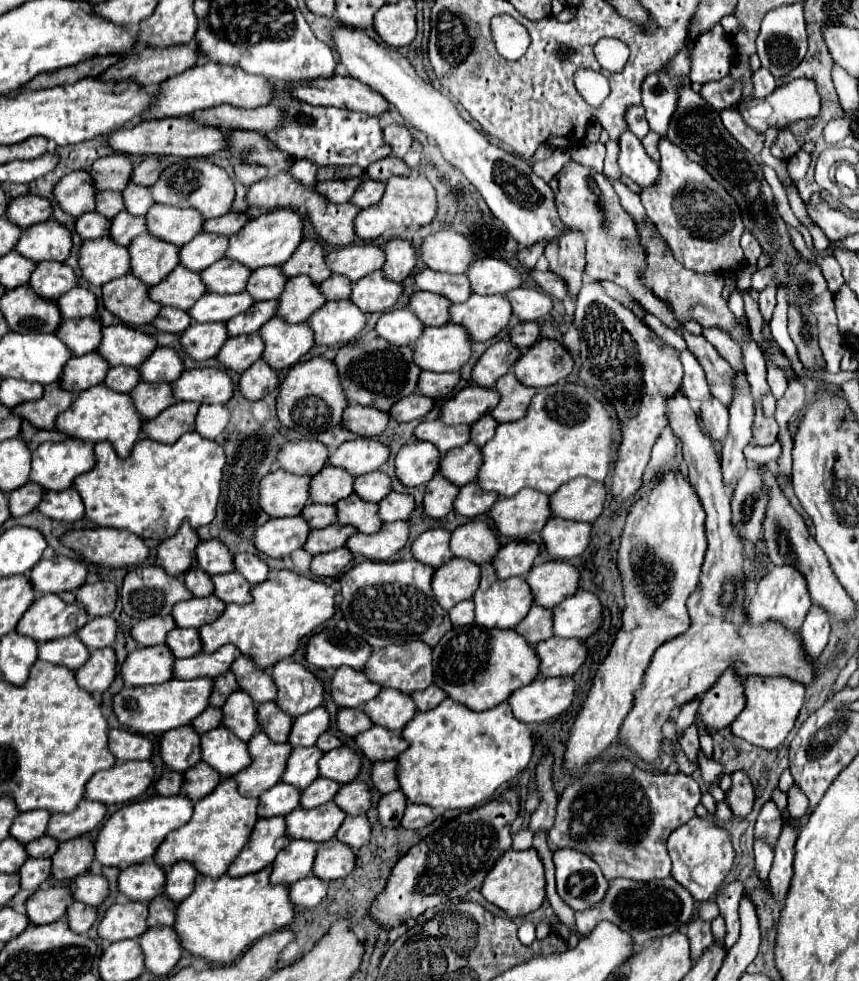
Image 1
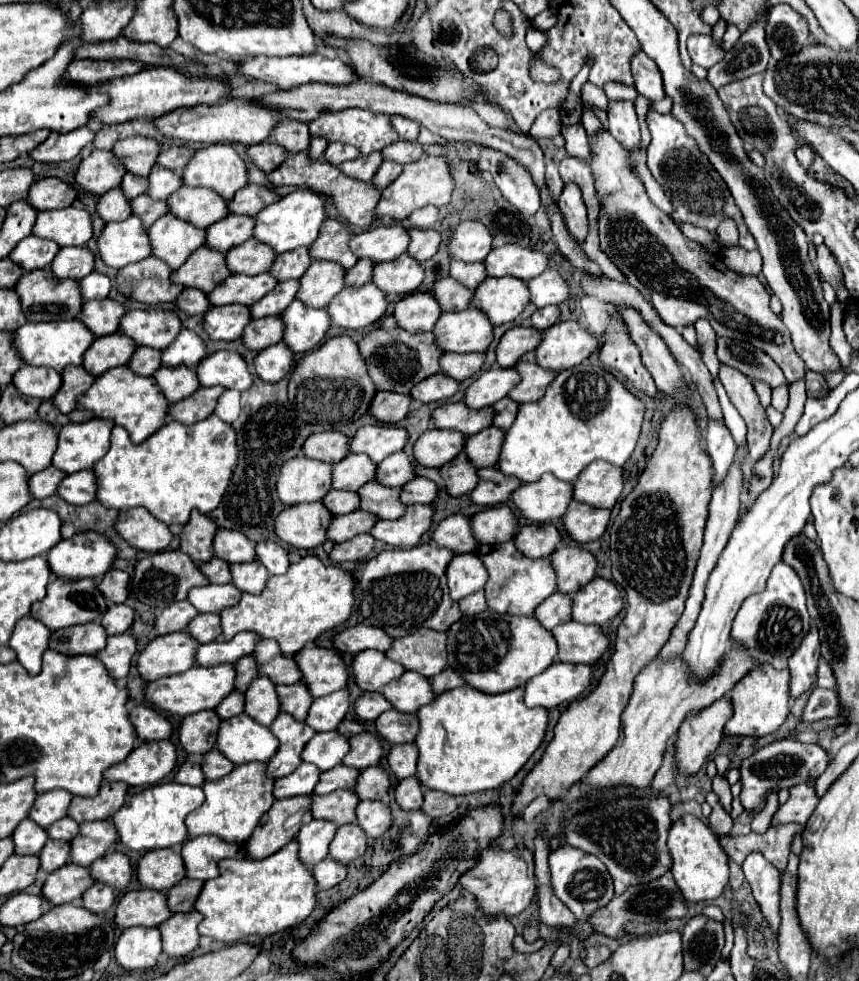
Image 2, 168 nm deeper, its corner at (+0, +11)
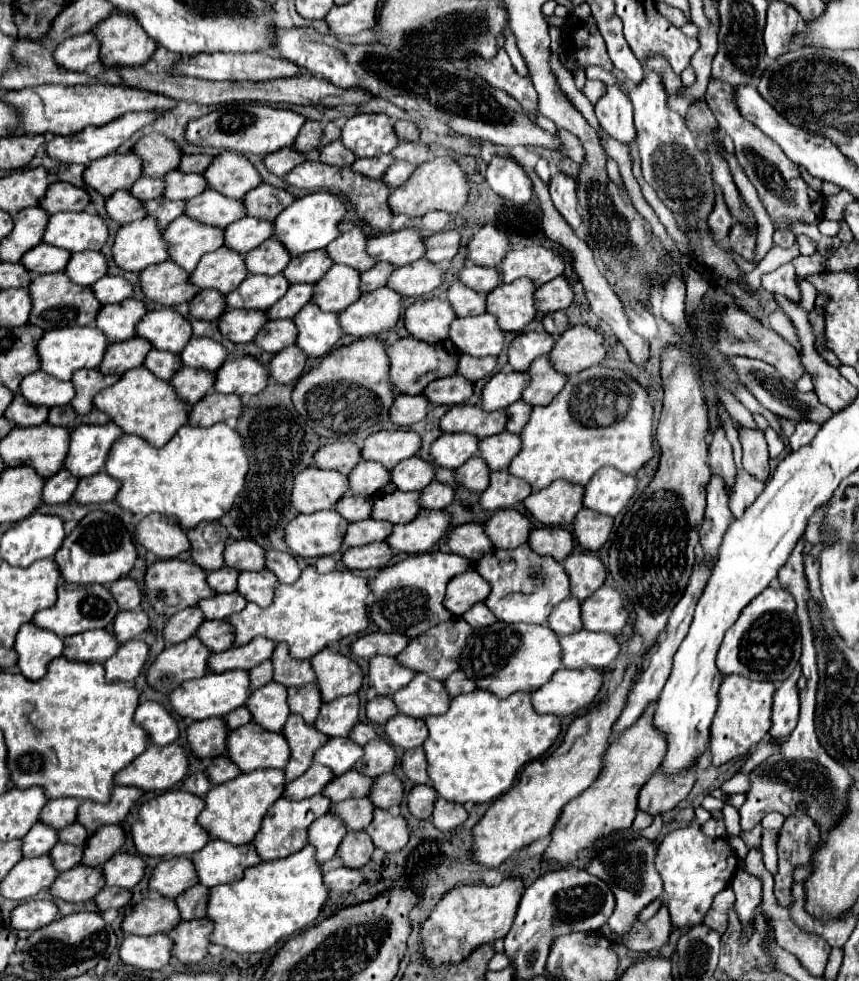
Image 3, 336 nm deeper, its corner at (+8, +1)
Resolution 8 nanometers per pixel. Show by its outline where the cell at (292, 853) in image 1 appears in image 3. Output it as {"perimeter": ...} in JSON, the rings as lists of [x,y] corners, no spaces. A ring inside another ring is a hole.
{"perimeter":[[[330,813],[316,819],[308,829],[308,843],[316,849],[316,861],[322,865],[324,861],[332,859],[340,841],[346,835],[346,827],[342,821]]]}

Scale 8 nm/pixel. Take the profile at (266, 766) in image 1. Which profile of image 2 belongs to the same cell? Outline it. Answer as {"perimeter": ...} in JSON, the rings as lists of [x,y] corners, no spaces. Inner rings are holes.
{"perimeter":[[[284,711],[276,717],[270,729],[280,739],[280,749],[268,761],[268,775],[280,779],[290,775],[302,763],[302,751],[316,731],[306,721],[298,721]]]}

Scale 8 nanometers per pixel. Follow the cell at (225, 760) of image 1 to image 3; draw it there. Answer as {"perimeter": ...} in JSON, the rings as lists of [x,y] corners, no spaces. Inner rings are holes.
{"perimeter":[[[250,721],[228,733],[228,757],[242,773],[262,767],[284,769],[290,757],[290,747],[282,733],[270,733]]]}

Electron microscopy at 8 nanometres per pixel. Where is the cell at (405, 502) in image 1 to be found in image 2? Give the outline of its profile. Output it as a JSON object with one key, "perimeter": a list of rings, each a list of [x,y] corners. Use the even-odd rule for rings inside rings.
{"perimeter":[[[416,477],[412,479],[410,483],[404,485],[404,491],[402,491],[402,499],[406,505],[412,505],[412,503],[432,503],[438,495],[438,485],[426,477]]]}

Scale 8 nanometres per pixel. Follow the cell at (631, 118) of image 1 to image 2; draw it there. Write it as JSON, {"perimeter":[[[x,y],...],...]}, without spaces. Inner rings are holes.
{"perimeter":[[[606,83],[604,85],[604,93],[608,95],[610,101],[620,101],[620,99],[634,101],[636,99],[636,89],[628,87],[624,83]]]}

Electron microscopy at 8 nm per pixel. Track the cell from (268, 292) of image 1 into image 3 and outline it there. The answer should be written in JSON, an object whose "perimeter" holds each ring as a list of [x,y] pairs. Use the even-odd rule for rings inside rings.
{"perimeter":[[[324,251],[302,253],[300,257],[292,257],[282,275],[288,283],[316,283],[330,269],[330,265],[332,261]]]}

